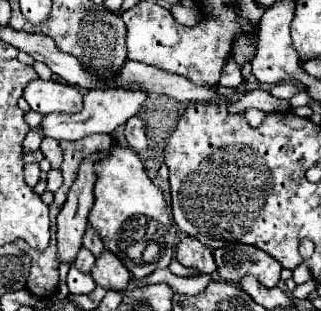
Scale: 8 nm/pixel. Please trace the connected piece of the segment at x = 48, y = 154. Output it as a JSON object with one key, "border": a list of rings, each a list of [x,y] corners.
{"border":[[[44,138],[40,150],[42,150],[44,158],[50,160],[52,168],[60,168],[60,164],[62,164],[62,150],[60,150],[60,144],[58,144],[56,140],[52,140],[52,138]]]}

